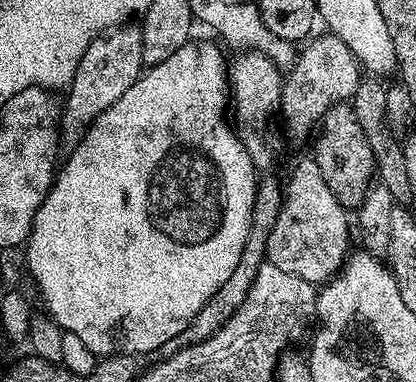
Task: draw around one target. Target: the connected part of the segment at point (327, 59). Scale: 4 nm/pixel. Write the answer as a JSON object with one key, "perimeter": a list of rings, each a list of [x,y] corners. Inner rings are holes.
{"perimeter":[[[316,33],[302,47],[304,50],[298,51],[283,79],[278,113],[283,114],[283,126],[295,142],[301,141],[302,138],[310,139],[322,123],[324,114],[332,106],[354,98],[361,81],[361,67],[353,52],[349,52],[349,48],[336,34],[322,33]]]}

